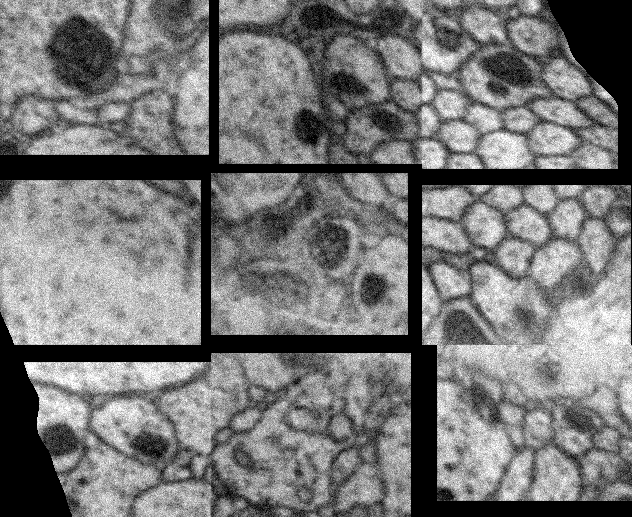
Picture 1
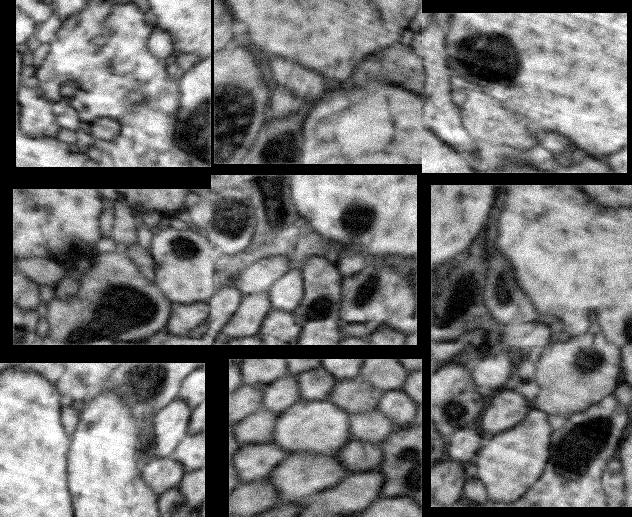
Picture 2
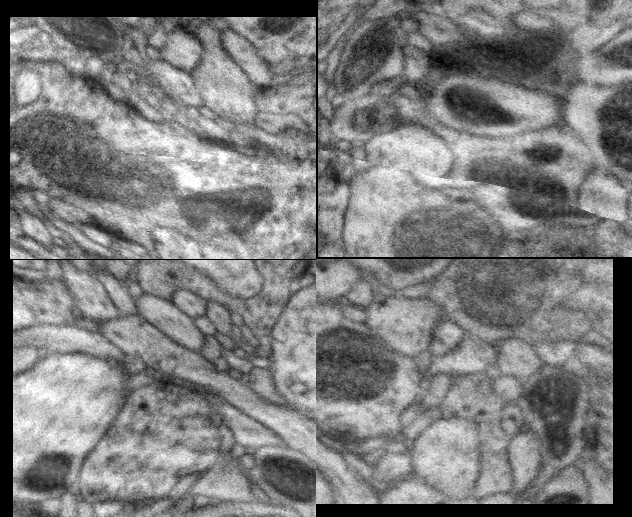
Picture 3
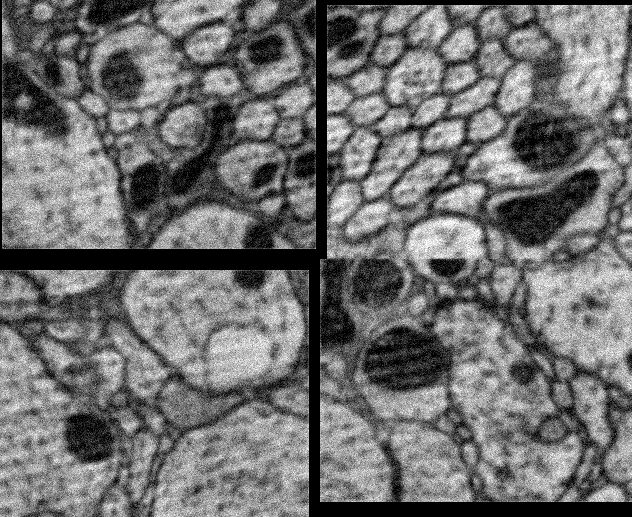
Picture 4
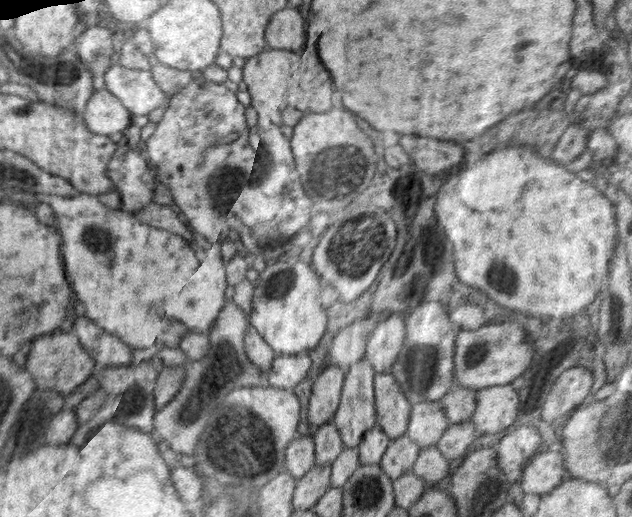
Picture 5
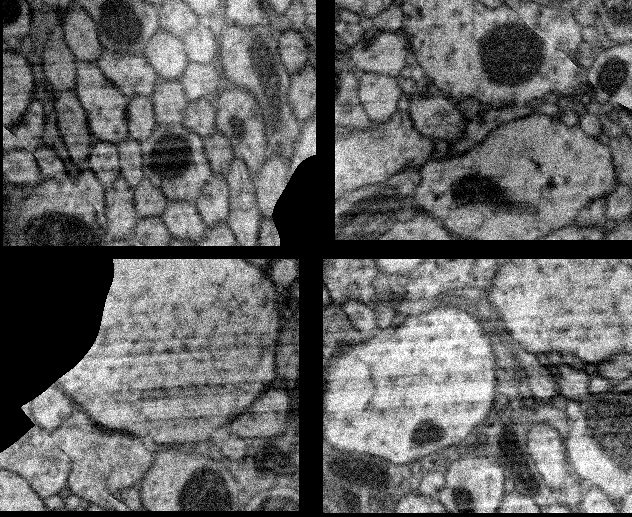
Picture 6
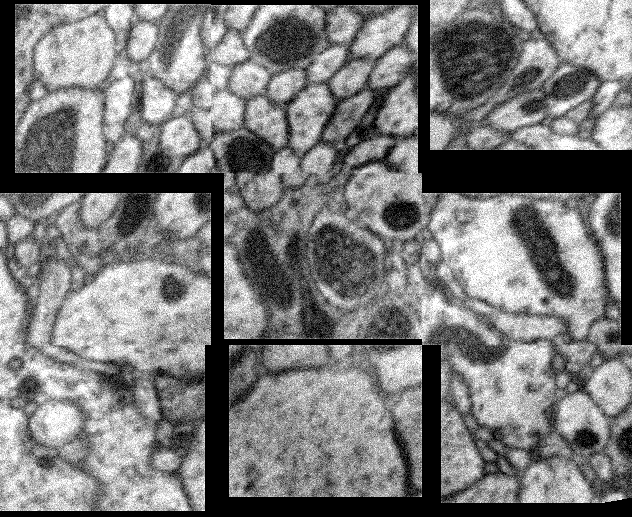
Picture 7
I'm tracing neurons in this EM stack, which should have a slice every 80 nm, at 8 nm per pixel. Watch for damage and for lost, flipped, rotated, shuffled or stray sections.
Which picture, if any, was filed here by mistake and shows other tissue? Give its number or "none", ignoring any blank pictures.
3

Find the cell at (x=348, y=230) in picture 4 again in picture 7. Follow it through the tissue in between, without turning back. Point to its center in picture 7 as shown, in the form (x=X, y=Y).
(x=315, y=163)

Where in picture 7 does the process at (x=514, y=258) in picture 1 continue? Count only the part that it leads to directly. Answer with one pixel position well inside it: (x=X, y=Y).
(x=386, y=74)

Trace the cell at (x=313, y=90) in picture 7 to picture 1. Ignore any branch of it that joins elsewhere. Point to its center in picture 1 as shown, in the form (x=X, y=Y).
(x=450, y=201)

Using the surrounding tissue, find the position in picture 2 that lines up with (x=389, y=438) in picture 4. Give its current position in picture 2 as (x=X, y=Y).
(x=229, y=26)

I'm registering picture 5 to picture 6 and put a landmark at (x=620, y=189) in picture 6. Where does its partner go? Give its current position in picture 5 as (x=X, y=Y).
(x=206, y=337)

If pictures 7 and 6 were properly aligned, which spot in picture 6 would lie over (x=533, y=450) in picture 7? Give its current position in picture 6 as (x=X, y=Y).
(x=401, y=1)

